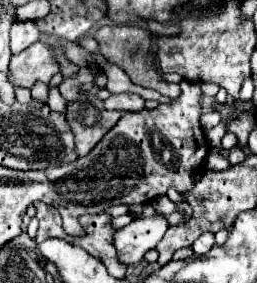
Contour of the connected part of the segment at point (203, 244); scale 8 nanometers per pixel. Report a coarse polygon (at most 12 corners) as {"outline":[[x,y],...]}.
{"outline":[[213,233],[203,235],[193,243],[197,257],[207,255],[215,243]]}

